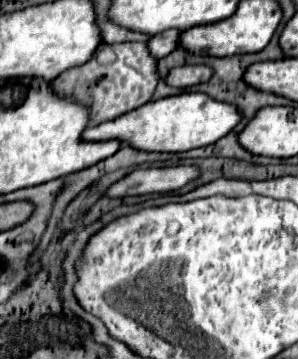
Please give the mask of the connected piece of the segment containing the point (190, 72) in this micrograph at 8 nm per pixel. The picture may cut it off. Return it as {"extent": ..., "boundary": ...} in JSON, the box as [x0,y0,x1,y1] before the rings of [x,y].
{"extent":[166,64,212,88],"boundary":[[[200,64],[200,66],[180,66],[170,70],[170,74],[166,76],[166,82],[170,86],[178,86],[178,88],[188,88],[188,86],[196,86],[202,82],[208,82],[212,78],[212,68]]]}

